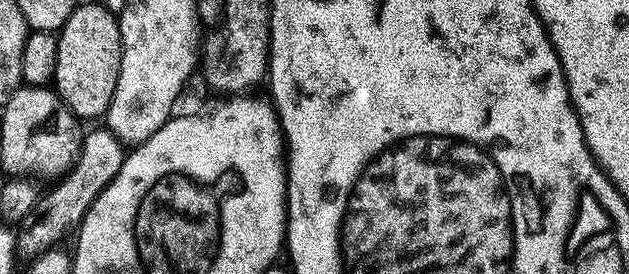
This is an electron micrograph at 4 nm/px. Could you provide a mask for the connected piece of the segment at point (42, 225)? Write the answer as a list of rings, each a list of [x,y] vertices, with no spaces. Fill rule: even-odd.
[[[102,129],[93,131],[82,138],[79,154],[72,167],[64,172],[58,187],[53,187],[49,192],[42,194],[33,207],[32,218],[20,228],[17,236],[17,245],[22,256],[36,257],[42,251],[60,244],[65,234],[76,232],[91,209],[91,205],[103,193],[107,185],[119,173],[127,154],[126,144],[122,143],[112,131]]]

